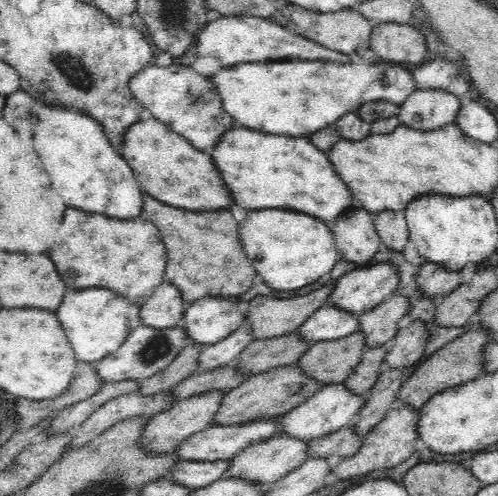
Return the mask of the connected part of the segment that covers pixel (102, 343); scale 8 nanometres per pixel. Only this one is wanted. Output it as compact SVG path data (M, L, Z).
M108 288L67 290L57 316L77 354L76 359L88 363L95 363L115 352L131 332L142 325L140 306Z

